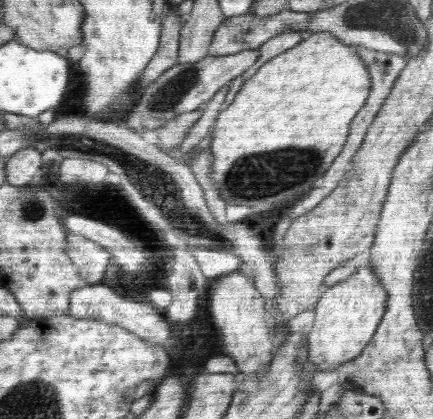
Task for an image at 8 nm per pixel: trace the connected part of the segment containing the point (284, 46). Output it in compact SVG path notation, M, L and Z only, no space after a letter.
M289 29L289 31L283 31L283 33L279 33L278 35L271 37L270 41L263 43L263 45L257 49L259 53L259 60L257 60L255 65L251 65L251 67L243 73L243 85L247 83L247 79L249 79L249 77L253 77L255 73L257 73L259 67L261 67L261 65L263 65L266 61L273 59L273 57L276 57L289 49L292 49L295 45L299 45L301 41L307 39L307 36L307 33Z

